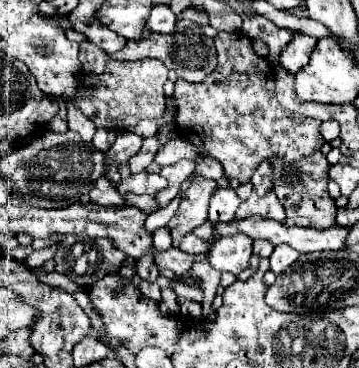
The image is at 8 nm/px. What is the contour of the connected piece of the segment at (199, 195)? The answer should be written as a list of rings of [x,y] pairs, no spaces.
[[[195,179],[187,191],[181,193],[181,203],[175,213],[175,217],[167,223],[171,235],[173,235],[173,247],[179,247],[181,239],[191,233],[195,227],[203,225],[207,221],[207,209],[209,199],[213,191],[217,189],[217,183],[213,179]]]

